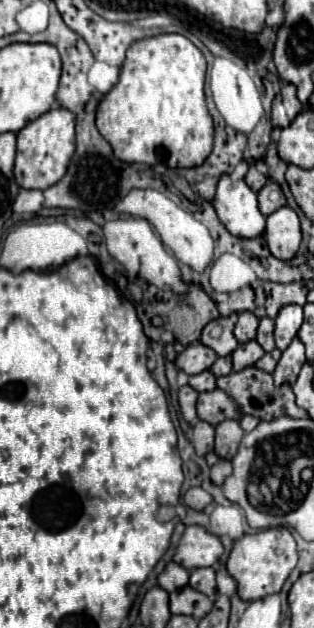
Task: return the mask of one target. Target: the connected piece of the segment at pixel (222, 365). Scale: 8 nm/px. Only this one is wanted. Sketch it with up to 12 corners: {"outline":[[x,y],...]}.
{"outline":[[219,357],[211,369],[215,377],[231,373],[231,357]]}

